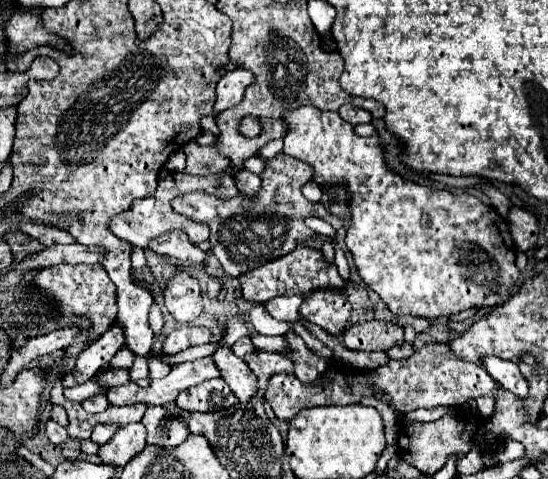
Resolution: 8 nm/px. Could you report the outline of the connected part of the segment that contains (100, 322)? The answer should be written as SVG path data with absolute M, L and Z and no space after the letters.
M61 264L61 266L41 268L33 280L33 286L47 292L47 296L51 296L59 304L59 308L65 308L65 312L85 314L93 324L93 332L91 332L89 340L99 338L115 322L115 316L117 316L115 284L111 284L111 278L101 268L101 264L93 264L93 266Z

